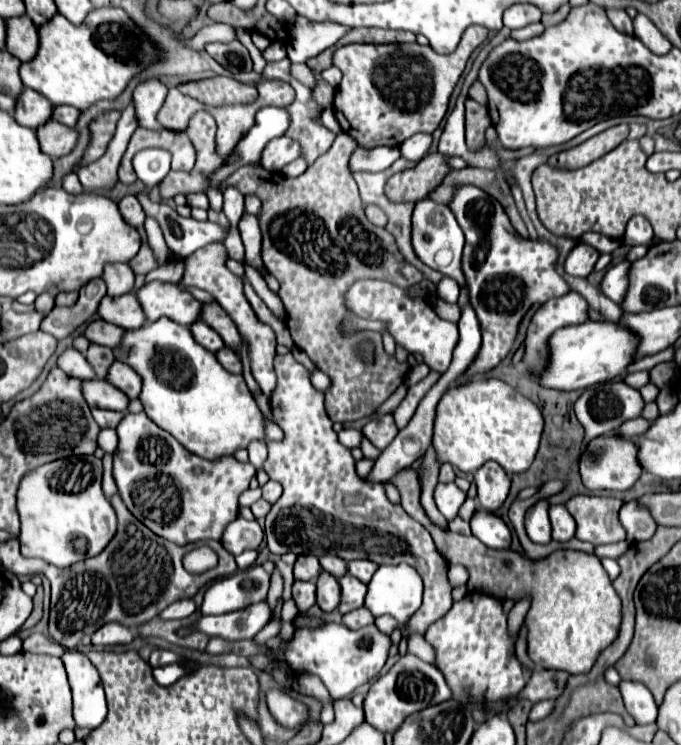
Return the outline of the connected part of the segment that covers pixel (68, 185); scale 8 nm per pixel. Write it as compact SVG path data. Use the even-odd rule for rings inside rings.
M72 172L72 176L64 176L62 188L68 190L70 194L82 194L84 192L84 188L82 188L82 184L80 184L80 180L78 180L78 176L74 172Z

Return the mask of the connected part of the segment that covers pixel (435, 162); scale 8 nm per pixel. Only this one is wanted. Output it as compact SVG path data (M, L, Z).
M432 152L422 158L414 168L392 174L386 180L384 194L390 202L418 202L422 198L428 198L432 188L440 184L448 170L450 168L444 162L444 156Z

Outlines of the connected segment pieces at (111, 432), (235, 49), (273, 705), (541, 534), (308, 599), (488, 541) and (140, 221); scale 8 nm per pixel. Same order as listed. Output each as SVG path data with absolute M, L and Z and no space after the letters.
M102 429L100 436L98 436L98 444L104 448L104 452L114 452L118 446L118 436L116 436L115 429Z
M212 42L206 46L206 52L232 74L234 72L252 72L252 58L250 58L248 50L244 48L244 44L240 44L240 42L228 42L228 44Z
M268 690L266 704L272 718L284 728L296 728L308 720L308 706L292 698L286 690Z
M538 500L524 518L526 534L534 543L547 544L552 540L549 520L549 506L546 500Z
M294 580L292 596L294 596L296 604L298 604L298 610L300 612L308 612L312 608L312 604L316 602L316 584L314 582Z
M476 510L472 520L472 534L486 546L502 550L502 548L510 548L510 528L506 526L506 522L498 516L498 514L488 514L484 510Z
M124 196L124 198L118 202L118 208L120 208L122 218L124 218L130 226L134 226L134 228L142 228L142 226L144 226L146 214L144 214L140 202L136 200L136 196Z

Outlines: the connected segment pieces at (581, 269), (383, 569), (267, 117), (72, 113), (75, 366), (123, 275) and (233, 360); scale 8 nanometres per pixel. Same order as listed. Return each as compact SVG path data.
M576 244L572 248L572 252L568 254L568 258L564 262L564 268L572 276L586 278L594 270L594 264L596 264L598 256L600 256L600 252L596 248L588 246L588 244Z
M380 566L368 584L364 606L374 614L390 614L400 626L420 608L422 604L422 578L408 566Z
M262 108L256 114L256 122L254 126L248 130L248 134L240 140L240 144L236 146L234 156L226 162L226 166L222 166L220 170L216 170L216 174L212 176L210 188L208 188L208 198L210 198L210 208L220 212L222 210L222 192L218 190L218 184L228 178L238 166L242 164L250 164L250 162L260 162L260 154L264 150L264 146L272 140L278 138L286 132L290 124L290 116L284 108Z
M52 106L52 120L58 120L58 122L68 124L68 126L76 126L78 114L80 112L72 106Z
M66 348L60 356L58 356L58 368L64 370L68 376L80 378L80 380L90 380L94 378L94 370L92 366L88 366L88 360L84 358L84 354L80 354L76 348Z
M106 264L102 280L108 286L110 296L120 296L126 292L132 292L134 288L134 278L136 274L128 264Z
M224 346L224 350L218 350L218 352L216 352L216 358L218 358L218 362L220 362L228 372L242 374L242 364L240 364L238 356L236 356L228 346Z

